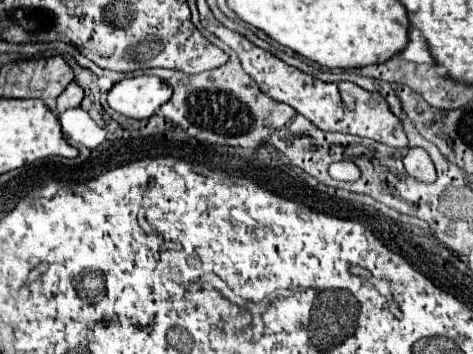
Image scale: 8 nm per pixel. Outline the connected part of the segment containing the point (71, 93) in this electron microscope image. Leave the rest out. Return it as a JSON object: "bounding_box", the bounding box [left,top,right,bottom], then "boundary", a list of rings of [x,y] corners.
{"bounding_box":[56,81,84,113],"boundary":[[[72,81],[72,83],[62,91],[62,95],[58,97],[56,111],[58,111],[58,113],[64,113],[64,111],[70,109],[70,107],[78,107],[80,101],[82,101],[82,97],[84,97],[84,89],[82,89],[76,81]]]}

